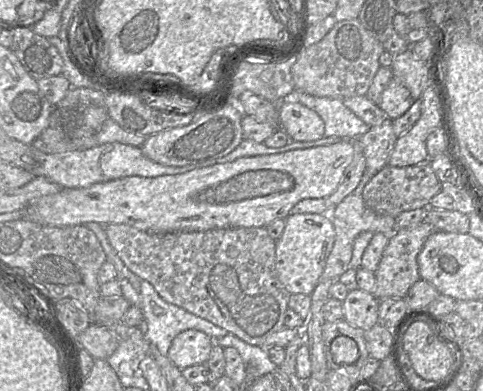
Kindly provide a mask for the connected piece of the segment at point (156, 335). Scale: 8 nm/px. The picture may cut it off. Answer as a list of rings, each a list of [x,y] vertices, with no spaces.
[[[142,280],[140,286],[141,310],[146,321],[146,339],[167,356],[174,337],[187,329],[200,330],[217,339],[229,332],[210,321],[166,302],[150,282]]]

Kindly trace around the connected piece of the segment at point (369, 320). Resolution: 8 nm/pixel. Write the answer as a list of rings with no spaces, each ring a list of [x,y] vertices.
[[[361,289],[349,291],[343,301],[344,319],[355,327],[369,330],[379,323],[379,299]]]

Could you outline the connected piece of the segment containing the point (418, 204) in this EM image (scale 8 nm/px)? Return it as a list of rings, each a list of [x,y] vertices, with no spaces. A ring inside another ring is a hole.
[[[428,162],[407,167],[387,165],[366,184],[362,197],[365,205],[377,214],[396,218],[405,211],[429,208],[431,199],[441,191],[441,185]]]

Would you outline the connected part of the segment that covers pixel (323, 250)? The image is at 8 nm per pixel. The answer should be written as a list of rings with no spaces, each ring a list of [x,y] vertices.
[[[290,214],[282,235],[276,241],[277,277],[290,294],[311,295],[321,280],[326,260],[335,241],[335,229],[329,214]]]

